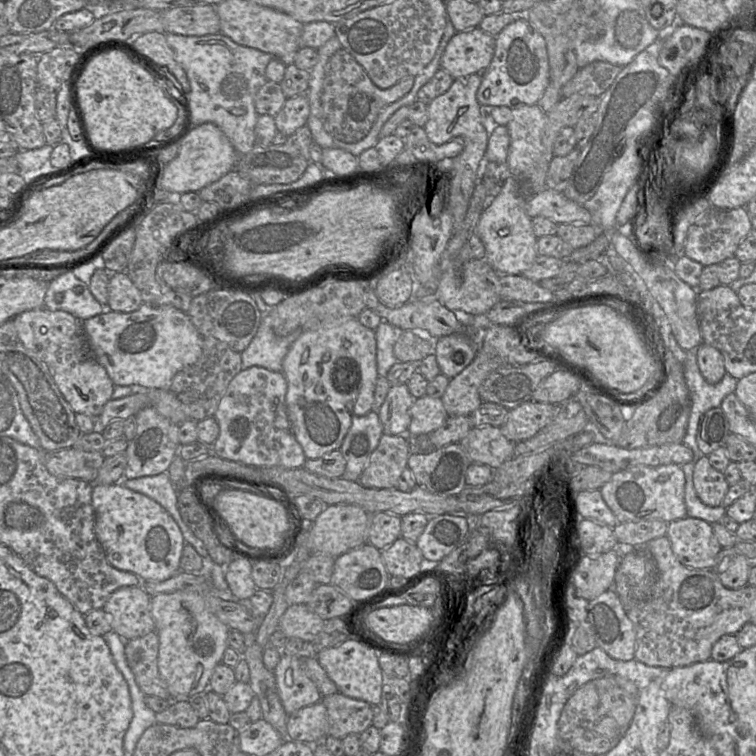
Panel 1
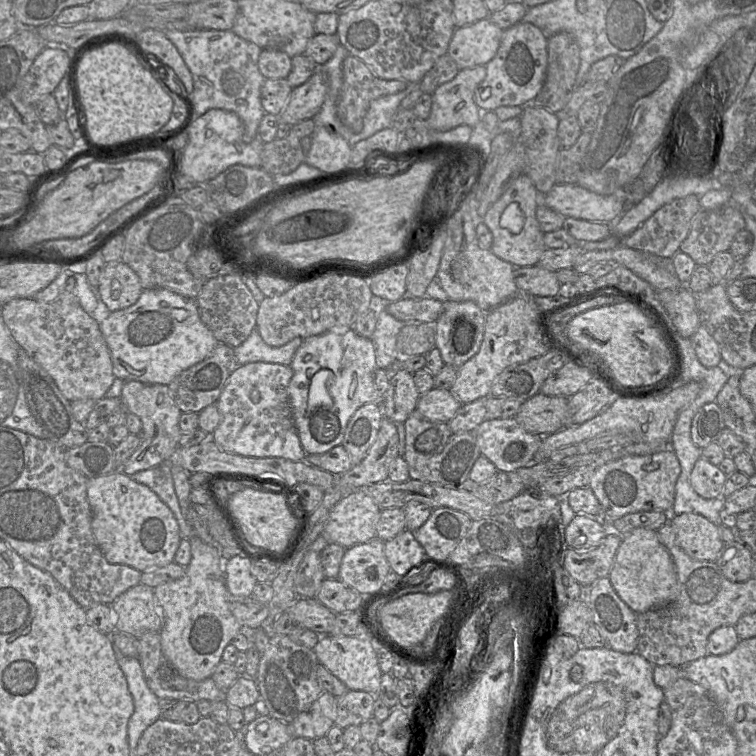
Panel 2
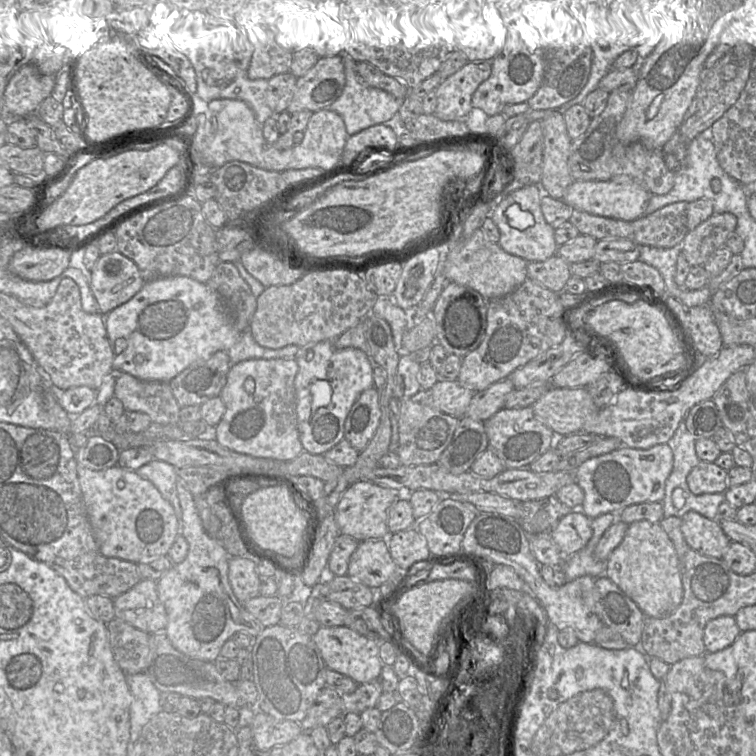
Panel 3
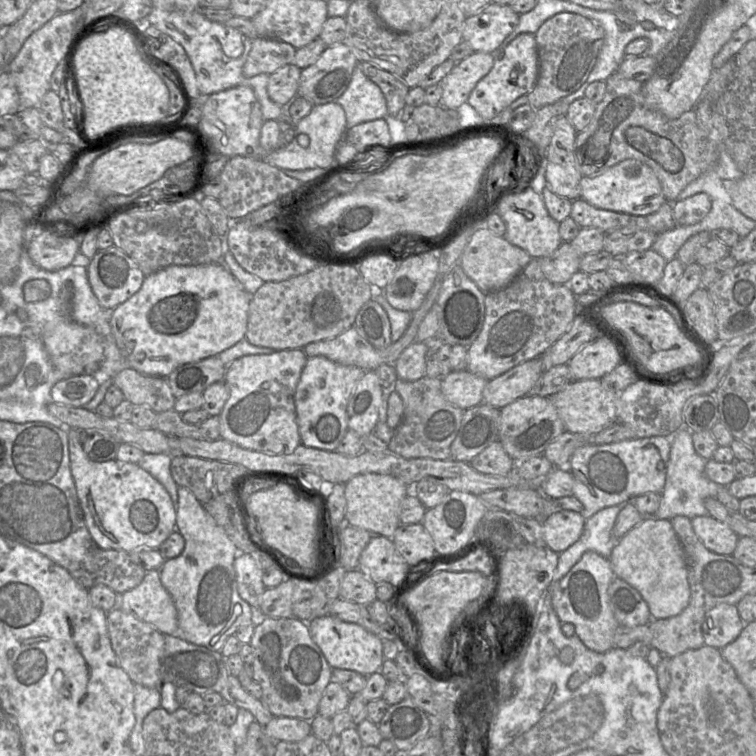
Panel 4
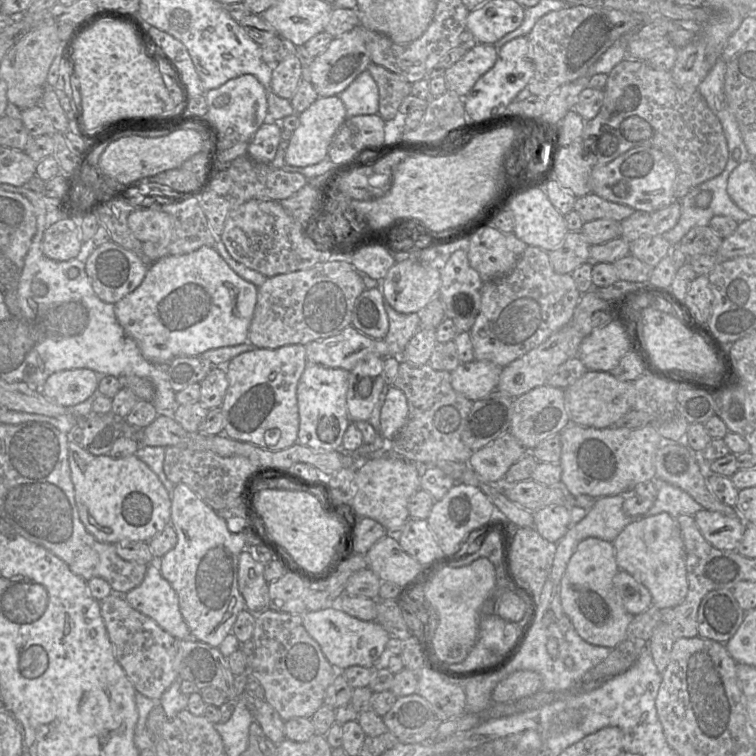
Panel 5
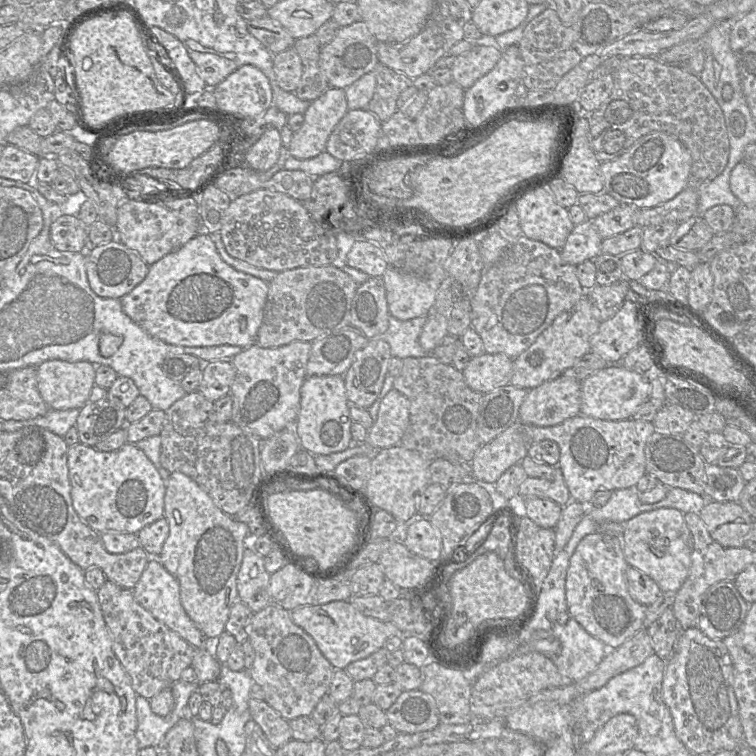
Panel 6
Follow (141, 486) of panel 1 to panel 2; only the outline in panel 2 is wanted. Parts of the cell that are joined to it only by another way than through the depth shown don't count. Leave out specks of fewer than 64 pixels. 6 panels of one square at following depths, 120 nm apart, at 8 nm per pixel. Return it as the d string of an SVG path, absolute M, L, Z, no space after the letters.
M164 461L161 464L129 475L133 480L148 486L170 508L176 520L184 520L174 489L171 464Z

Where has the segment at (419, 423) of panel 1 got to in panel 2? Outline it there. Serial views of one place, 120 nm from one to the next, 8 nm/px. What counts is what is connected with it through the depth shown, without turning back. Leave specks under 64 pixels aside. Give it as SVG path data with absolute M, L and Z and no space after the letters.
M434 387L420 395L416 409L431 421L448 423L461 406L450 389Z

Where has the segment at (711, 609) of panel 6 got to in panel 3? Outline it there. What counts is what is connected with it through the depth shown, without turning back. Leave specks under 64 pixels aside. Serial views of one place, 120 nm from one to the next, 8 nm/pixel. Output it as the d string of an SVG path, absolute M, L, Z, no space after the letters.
M720 616L710 620L704 629L704 644L708 653L715 653L732 645L740 635L734 616Z

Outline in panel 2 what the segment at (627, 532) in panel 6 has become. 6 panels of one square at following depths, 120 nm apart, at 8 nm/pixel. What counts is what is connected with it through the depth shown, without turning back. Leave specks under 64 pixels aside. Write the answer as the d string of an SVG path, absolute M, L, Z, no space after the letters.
M635 528L627 536L622 536L608 578L619 597L635 613L668 605L679 593L672 556L659 541L657 531L647 528Z

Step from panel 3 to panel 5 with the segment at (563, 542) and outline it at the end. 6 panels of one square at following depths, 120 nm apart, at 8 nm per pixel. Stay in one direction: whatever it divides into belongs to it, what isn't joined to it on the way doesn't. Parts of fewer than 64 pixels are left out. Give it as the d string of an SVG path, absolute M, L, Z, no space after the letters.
M567 504L549 505L533 513L534 527L547 541L557 543L571 526L570 507Z

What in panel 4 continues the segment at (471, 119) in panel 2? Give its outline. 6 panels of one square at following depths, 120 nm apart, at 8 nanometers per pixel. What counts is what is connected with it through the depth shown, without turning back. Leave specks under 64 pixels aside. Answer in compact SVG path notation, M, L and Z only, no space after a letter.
M473 52L455 64L438 83L442 87L440 106L449 111L456 111L468 100L478 81L490 72L493 65L493 54L484 52Z

